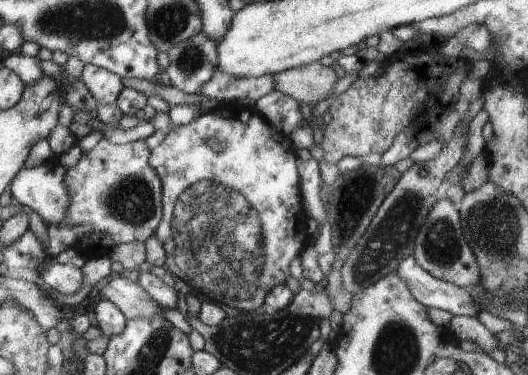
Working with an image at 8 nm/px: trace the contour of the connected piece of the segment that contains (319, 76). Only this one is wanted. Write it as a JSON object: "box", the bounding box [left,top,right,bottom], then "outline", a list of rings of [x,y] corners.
{"box":[273,60,338,106],"outline":[[[316,60],[275,73],[273,80],[274,90],[313,106],[330,95],[338,77],[332,66],[321,65]]]}

